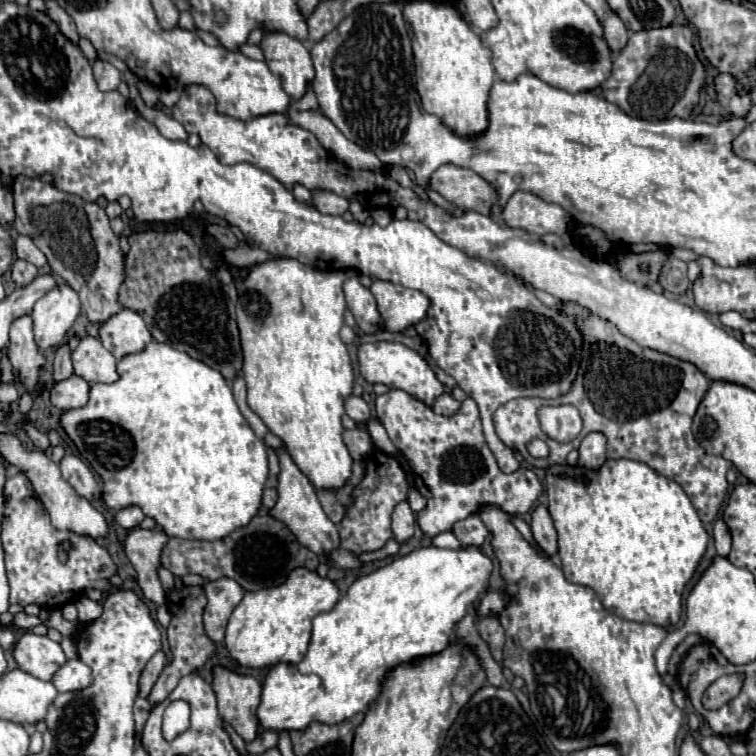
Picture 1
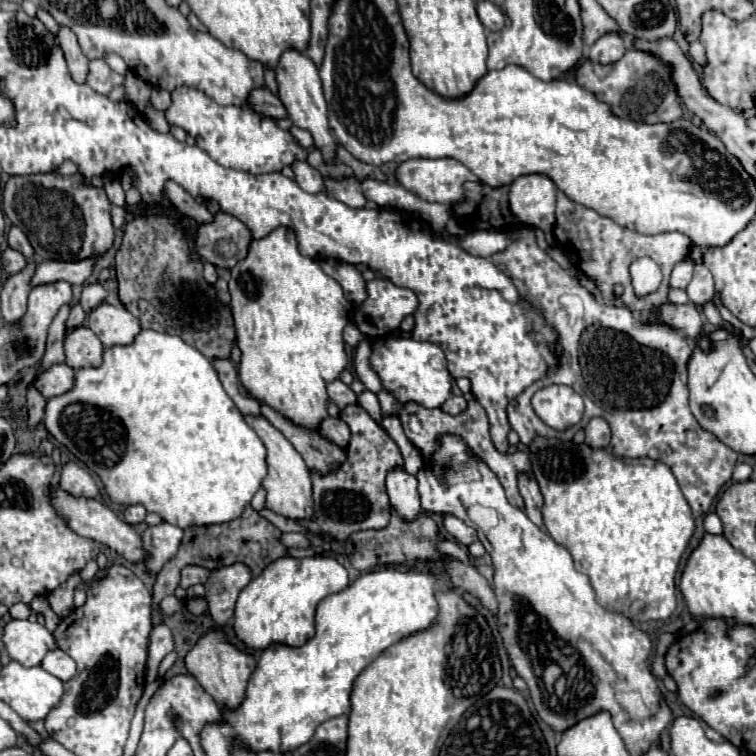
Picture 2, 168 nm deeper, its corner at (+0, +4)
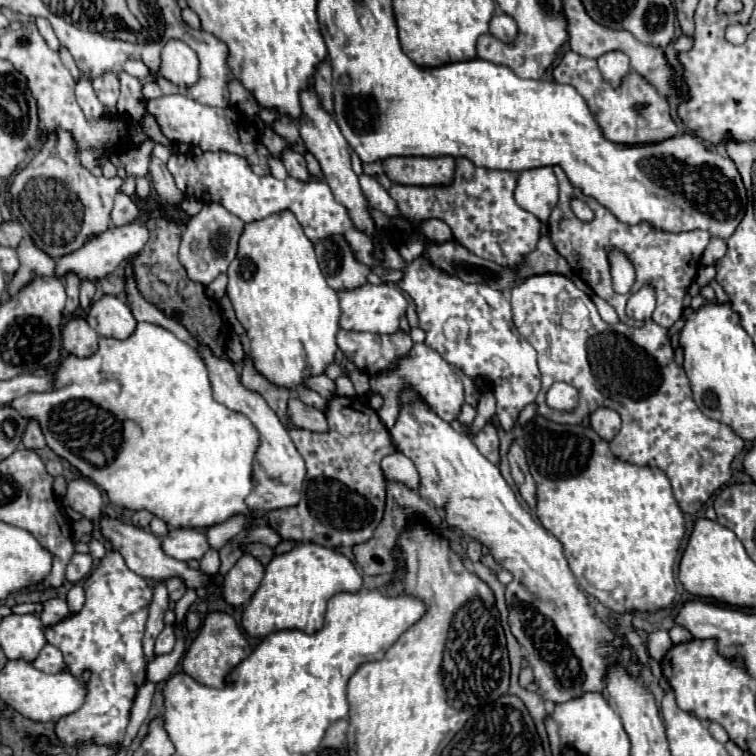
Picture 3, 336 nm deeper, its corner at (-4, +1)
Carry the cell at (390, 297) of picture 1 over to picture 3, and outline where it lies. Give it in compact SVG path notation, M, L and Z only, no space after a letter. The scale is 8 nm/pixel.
M365 283L355 289L337 291L341 305L339 327L345 331L371 331L371 333L395 333L399 329L399 317L407 311L407 299L403 293L387 283L371 285Z

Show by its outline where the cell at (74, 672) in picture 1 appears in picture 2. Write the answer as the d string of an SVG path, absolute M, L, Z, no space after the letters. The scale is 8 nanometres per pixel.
M51 650L43 662L41 662L41 668L47 670L49 674L57 676L61 682L67 682L75 676L75 660L71 656L67 656L63 650Z

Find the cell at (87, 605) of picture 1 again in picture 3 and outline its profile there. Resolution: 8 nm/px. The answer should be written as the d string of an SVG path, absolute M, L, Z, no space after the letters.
M73 585L73 587L69 589L69 593L67 593L67 603L69 603L71 613L77 613L77 611L83 607L83 603L85 603L85 593L83 593L83 587L81 587L81 585Z

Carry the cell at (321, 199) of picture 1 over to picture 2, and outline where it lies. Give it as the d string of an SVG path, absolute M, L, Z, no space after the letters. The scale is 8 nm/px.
M295 162L293 166L293 172L295 172L295 178L297 178L297 184L309 192L309 194L321 194L321 192L327 192L327 186L323 182L323 176L311 168L307 162Z

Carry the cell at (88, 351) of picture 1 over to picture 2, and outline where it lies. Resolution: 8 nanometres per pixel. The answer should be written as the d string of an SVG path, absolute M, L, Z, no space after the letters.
M79 326L65 336L65 356L73 370L103 364L103 344L87 326Z

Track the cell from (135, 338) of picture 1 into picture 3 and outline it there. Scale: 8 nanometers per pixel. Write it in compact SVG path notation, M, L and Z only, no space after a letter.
M103 295L99 301L91 303L87 323L101 337L115 337L115 339L127 339L137 325L135 317L131 315L131 309L113 295Z

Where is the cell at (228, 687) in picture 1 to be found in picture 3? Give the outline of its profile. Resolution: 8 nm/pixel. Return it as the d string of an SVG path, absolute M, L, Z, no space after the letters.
M215 611L215 613L209 613L205 617L205 621L199 629L199 635L191 643L191 647L185 653L181 665L183 665L183 671L187 675L191 675L195 681L199 681L203 685L209 685L209 687L223 687L229 669L239 665L249 653L251 653L251 647L249 647L247 639L243 637L241 629L237 627L235 619L227 613Z

